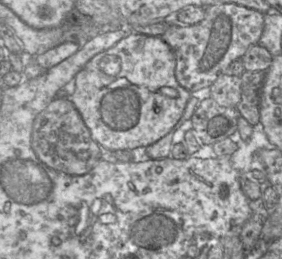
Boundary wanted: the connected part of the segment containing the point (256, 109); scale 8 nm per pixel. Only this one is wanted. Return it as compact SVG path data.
M245 71L240 76L241 100L236 108L252 126L260 122L261 90L265 77L265 71Z

